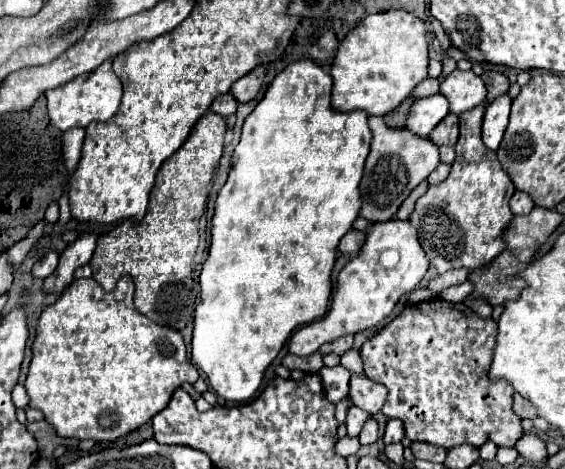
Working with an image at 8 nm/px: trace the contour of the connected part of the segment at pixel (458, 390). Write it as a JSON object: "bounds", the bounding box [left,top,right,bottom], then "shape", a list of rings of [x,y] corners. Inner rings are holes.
{"bounds":[360,298,524,450],"shape":[[[436,298],[406,306],[390,324],[368,338],[360,350],[364,360],[364,374],[388,388],[388,398],[382,406],[382,412],[388,418],[402,420],[406,436],[412,442],[430,442],[450,450],[460,444],[480,448],[490,438],[498,446],[514,446],[524,434],[520,418],[512,410],[514,388],[506,380],[492,382],[488,378],[496,332],[496,322],[492,318],[476,316],[462,302]]]}

